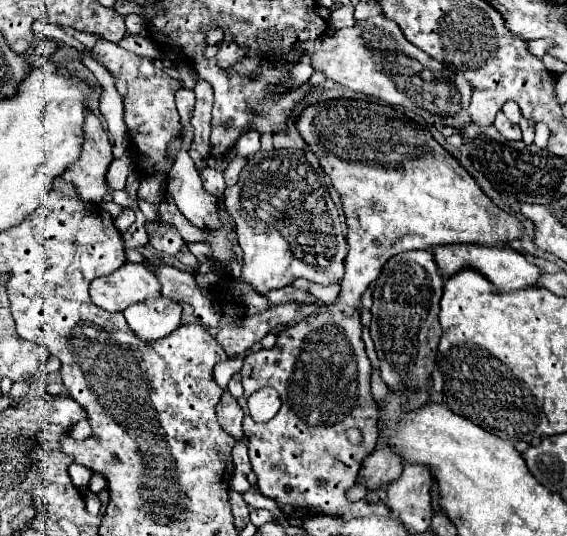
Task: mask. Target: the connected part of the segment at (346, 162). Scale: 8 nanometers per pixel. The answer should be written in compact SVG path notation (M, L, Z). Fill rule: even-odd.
M327 100L327 102L321 102L321 104L315 104L315 106L309 106L299 118L297 118L297 130L301 132L303 140L309 144L311 152L319 158L319 164L323 166L323 170L329 174L335 190L343 196L343 210L345 210L345 216L347 216L347 242L349 242L349 252L347 252L347 258L345 258L345 274L343 278L339 280L339 286L341 286L341 292L339 296L335 298L335 302L331 304L323 304L319 306L311 316L303 318L299 324L295 326L289 326L285 328L283 332L277 334L277 342L273 348L269 350L259 350L259 352L253 352L253 354L247 354L245 360L243 360L243 368L241 368L241 376L243 376L243 388L245 388L245 394L239 398L239 406L243 408L245 412L245 418L243 418L243 442L247 444L249 448L249 458L251 458L251 468L253 472L257 474L257 486L259 490L277 500L277 504L281 506L281 510L285 512L285 516L293 516L293 518L309 518L309 516L317 516L317 514L329 514L329 516L343 516L347 514L351 508L353 508L353 502L347 498L347 490L355 484L357 480L357 474L359 474L359 468L361 468L361 462L363 458L367 458L373 448L375 448L375 442L379 438L379 408L377 408L377 402L373 400L373 394L371 394L371 362L365 354L365 344L361 340L361 322L359 322L359 306L361 306L361 294L369 288L369 284L379 276L381 268L385 266L385 262L395 256L395 254L401 254L405 250L415 250L415 248L423 248L423 250L433 250L437 246L451 246L451 244L483 244L483 246L503 246L503 244L509 244L513 240L519 240L525 232L523 228L523 222L517 220L515 216L511 216L509 212L503 212L479 186L479 182L457 162L457 158L447 152L435 138L433 134L417 124L413 118L405 116L403 112L395 110L395 108L389 108L389 106L383 106L383 104L377 104L377 102L369 102L369 100ZM257 388L275 388L281 396L281 408L277 412L275 418L271 418L269 422L253 422L249 410L247 410L247 398L257 390ZM349 428L359 428L363 432L363 440L359 444L353 444L349 438L347 438L347 430Z

